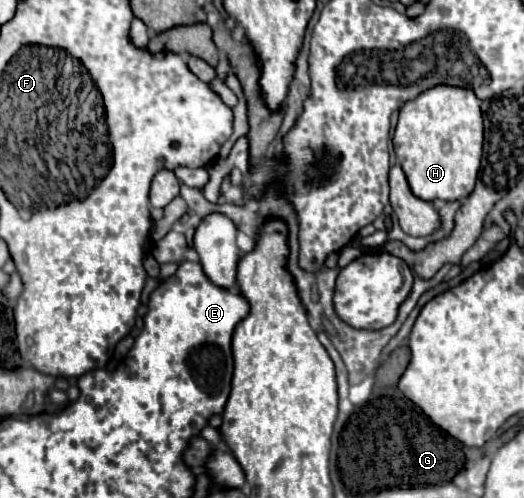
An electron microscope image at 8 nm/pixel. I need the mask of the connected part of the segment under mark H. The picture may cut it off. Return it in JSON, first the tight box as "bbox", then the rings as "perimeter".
{"bbox":[394,84,484,200],"perimeter":[[[438,84],[400,108],[400,120],[394,132],[394,150],[412,192],[422,200],[466,198],[476,184],[482,144],[484,126],[480,102],[468,88]]]}

